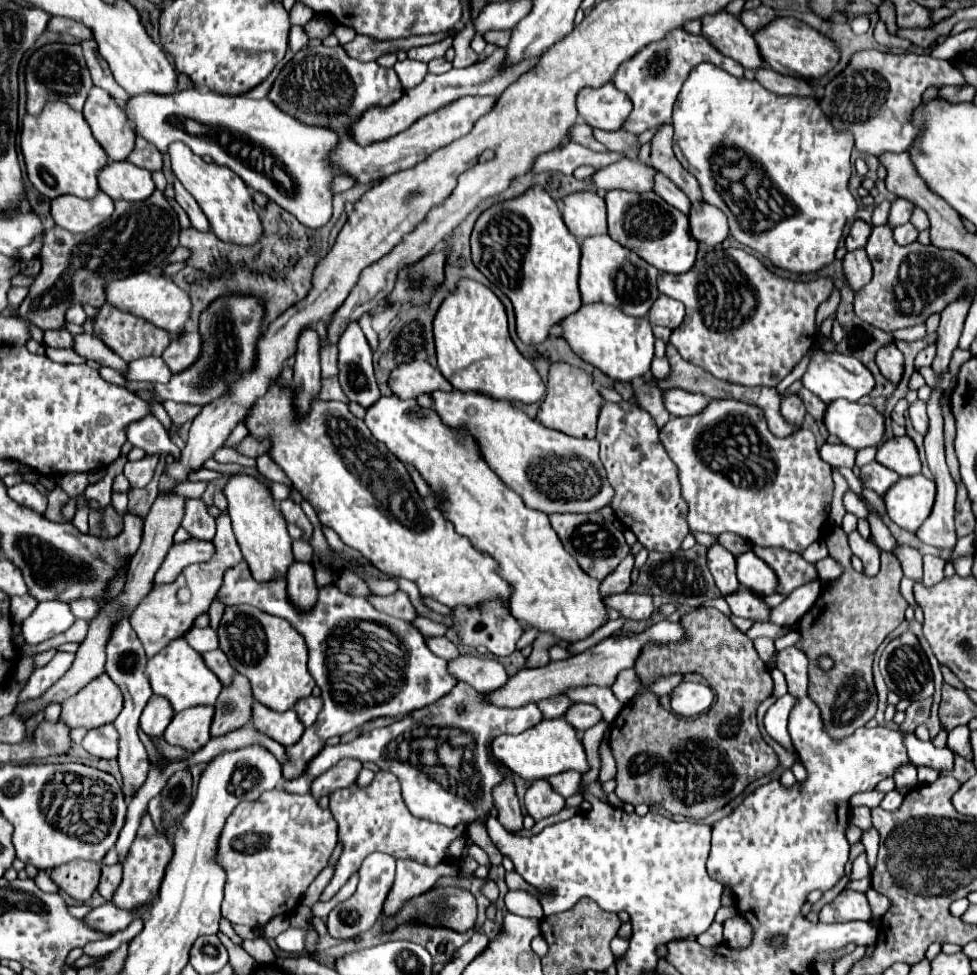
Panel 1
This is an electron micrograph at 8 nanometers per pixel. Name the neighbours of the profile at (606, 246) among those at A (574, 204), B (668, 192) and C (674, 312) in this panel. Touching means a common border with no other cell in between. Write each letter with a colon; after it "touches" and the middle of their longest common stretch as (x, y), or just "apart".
A: touches (593, 235)
B: apart
C: touches (652, 304)

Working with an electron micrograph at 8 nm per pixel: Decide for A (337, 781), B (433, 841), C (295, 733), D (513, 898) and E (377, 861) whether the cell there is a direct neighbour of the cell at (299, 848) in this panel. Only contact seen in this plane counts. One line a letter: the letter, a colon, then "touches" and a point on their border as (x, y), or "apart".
A: touches (313, 797)
B: touches (336, 822)
C: apart
D: apart
E: apart

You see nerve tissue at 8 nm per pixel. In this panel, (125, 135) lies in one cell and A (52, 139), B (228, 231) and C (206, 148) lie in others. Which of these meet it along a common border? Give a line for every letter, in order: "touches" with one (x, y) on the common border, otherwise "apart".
A: touches (94, 136)
B: apart
C: touches (128, 118)

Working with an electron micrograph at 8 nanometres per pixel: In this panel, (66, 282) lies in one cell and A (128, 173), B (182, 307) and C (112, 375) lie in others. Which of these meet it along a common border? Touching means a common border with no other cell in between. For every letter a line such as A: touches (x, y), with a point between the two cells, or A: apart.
A: touches (135, 201)
B: touches (125, 277)
C: apart

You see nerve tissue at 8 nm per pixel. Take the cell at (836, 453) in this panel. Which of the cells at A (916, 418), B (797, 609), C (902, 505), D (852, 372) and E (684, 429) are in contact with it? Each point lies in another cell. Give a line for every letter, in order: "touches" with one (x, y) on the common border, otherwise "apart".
A: apart
B: apart
C: apart
D: apart
E: touches (823, 459)

